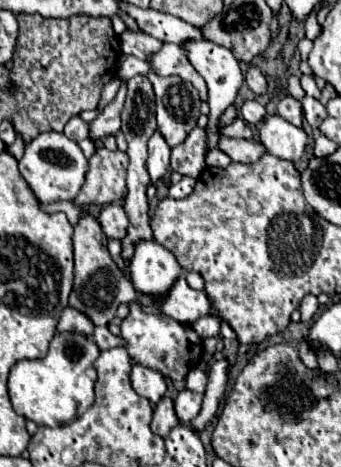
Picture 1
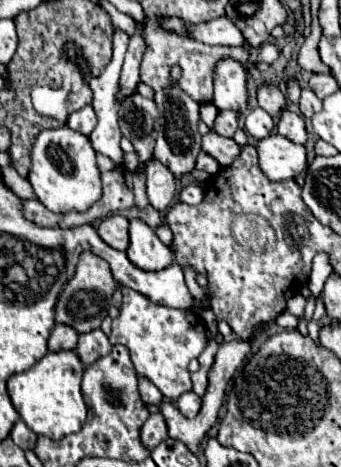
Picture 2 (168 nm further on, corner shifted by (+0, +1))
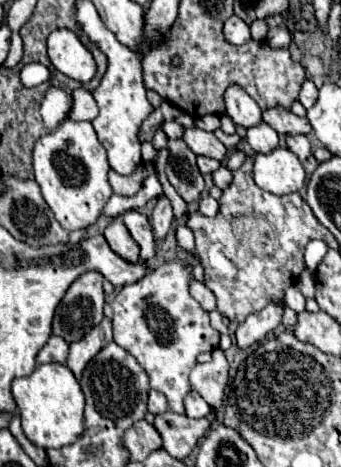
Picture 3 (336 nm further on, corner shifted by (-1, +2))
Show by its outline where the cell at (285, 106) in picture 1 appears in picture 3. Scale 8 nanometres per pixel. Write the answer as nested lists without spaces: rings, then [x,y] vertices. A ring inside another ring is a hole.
[[[289,136],[287,138],[287,148],[301,160],[305,162],[311,156],[311,144],[305,136]]]

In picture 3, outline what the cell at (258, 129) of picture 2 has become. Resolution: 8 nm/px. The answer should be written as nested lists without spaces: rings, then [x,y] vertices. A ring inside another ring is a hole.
[[[265,122],[247,130],[247,142],[255,154],[269,154],[279,146],[279,136]]]

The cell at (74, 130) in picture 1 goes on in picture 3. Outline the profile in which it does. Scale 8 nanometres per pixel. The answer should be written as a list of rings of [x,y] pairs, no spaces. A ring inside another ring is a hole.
[[[77,88],[77,90],[73,90],[71,96],[73,96],[73,104],[69,110],[71,120],[93,120],[97,116],[99,108],[97,108],[97,102],[89,90]]]

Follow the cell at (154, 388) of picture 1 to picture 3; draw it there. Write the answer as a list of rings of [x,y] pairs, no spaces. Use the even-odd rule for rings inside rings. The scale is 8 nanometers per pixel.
[[[151,390],[149,392],[149,400],[147,400],[147,410],[157,416],[157,414],[165,414],[169,408],[167,408],[167,398],[165,394],[157,392],[157,390]]]

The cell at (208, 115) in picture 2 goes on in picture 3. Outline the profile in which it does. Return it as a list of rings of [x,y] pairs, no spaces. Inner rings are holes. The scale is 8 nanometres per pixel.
[[[220,128],[216,129],[213,133],[228,150],[234,150],[238,147],[240,142],[238,134],[226,135]]]

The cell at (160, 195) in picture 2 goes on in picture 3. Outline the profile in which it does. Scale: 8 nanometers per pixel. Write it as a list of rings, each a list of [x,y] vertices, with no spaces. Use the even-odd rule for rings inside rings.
[[[161,196],[155,204],[153,216],[151,216],[151,226],[153,226],[153,234],[155,234],[155,242],[163,242],[169,228],[173,224],[173,212],[171,212],[171,202],[169,198]]]

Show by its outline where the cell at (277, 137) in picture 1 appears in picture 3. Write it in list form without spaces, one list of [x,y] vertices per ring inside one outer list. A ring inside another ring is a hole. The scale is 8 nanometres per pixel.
[[[277,148],[269,156],[255,156],[255,184],[271,194],[291,194],[305,186],[303,164],[287,148]]]

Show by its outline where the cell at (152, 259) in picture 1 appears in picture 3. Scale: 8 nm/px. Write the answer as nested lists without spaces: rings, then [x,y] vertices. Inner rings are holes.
[[[127,210],[123,214],[123,222],[127,226],[127,230],[131,232],[133,240],[141,246],[141,258],[149,260],[155,254],[155,240],[153,240],[153,228],[147,220],[145,214],[137,212],[137,210]]]

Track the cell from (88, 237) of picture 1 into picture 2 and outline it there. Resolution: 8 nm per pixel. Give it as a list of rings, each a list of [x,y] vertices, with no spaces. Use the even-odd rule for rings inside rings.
[[[88,249],[82,251],[74,277],[68,281],[68,285],[60,293],[60,299],[58,299],[58,305],[56,305],[56,323],[72,325],[80,333],[100,329],[102,319],[108,315],[108,309],[112,307],[112,305],[106,305],[106,303],[110,303],[112,295],[118,289],[120,289],[120,283],[112,277],[110,265],[102,257],[98,257],[96,253],[92,253]]]

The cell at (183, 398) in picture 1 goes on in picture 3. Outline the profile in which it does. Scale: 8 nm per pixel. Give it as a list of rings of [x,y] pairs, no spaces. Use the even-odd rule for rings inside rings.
[[[189,392],[185,396],[185,414],[189,418],[203,418],[209,412],[211,412],[211,406],[197,392]]]

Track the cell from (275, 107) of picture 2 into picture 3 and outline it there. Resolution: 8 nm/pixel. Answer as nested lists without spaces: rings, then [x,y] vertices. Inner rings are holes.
[[[269,108],[269,112],[263,112],[263,122],[269,124],[277,134],[283,134],[283,136],[291,136],[291,134],[307,136],[313,130],[307,118],[295,116],[293,112],[285,108]]]

